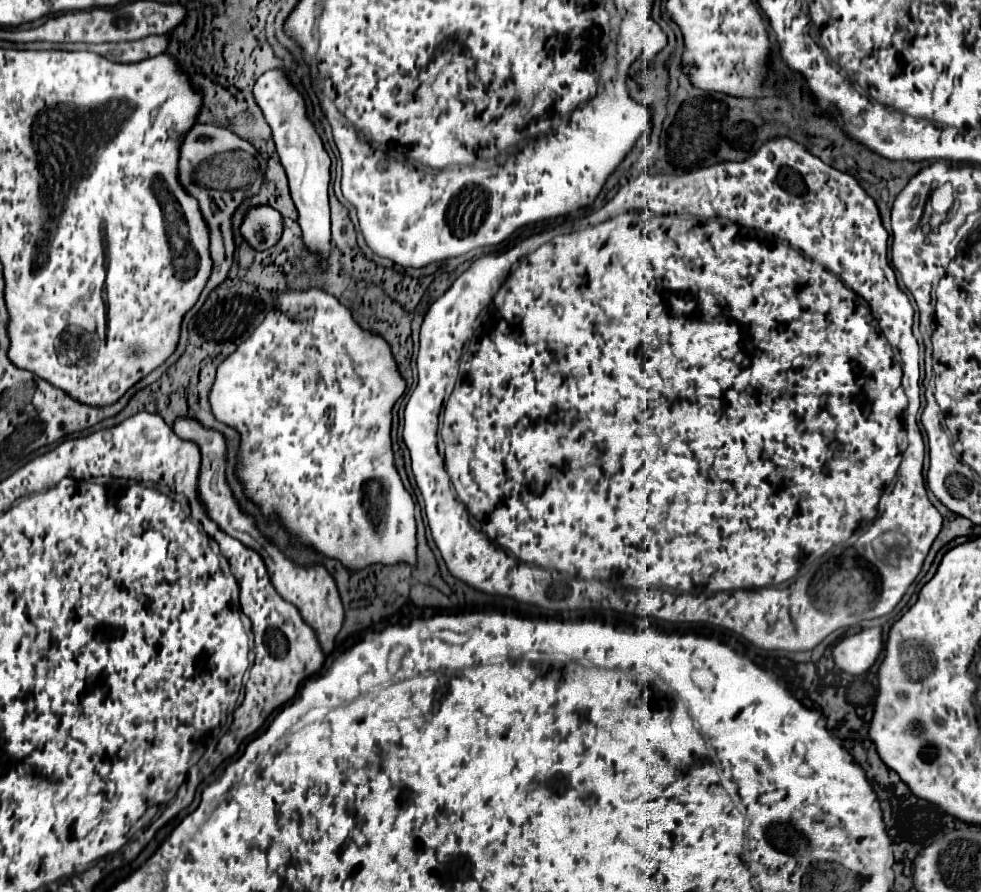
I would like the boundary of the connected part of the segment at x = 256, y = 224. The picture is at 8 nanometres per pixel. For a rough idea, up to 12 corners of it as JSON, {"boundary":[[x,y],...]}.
{"boundary":[[270,206],[246,214],[242,236],[256,250],[280,240],[282,216]]}

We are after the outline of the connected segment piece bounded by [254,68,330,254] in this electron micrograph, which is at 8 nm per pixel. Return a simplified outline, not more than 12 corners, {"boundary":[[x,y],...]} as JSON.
{"boundary":[[282,68],[254,86],[306,248],[330,250],[330,156]]}

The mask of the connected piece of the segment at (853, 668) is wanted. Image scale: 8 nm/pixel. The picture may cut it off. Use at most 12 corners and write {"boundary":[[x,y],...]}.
{"boundary":[[866,628],[832,650],[840,670],[858,676],[882,652],[882,628]]}

